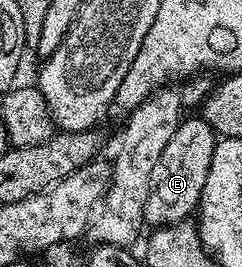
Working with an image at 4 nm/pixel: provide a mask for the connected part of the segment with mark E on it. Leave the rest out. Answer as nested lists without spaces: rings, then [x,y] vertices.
[[[202,116],[188,117],[191,117],[188,121],[187,118],[180,120],[177,131],[173,131],[173,139],[165,143],[165,151],[161,151],[153,167],[151,194],[147,196],[143,212],[143,220],[148,226],[178,225],[186,222],[190,218],[187,216],[196,212],[201,199],[205,175],[209,175],[209,163],[213,159],[217,134]]]

